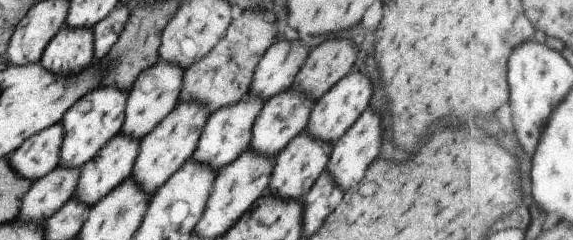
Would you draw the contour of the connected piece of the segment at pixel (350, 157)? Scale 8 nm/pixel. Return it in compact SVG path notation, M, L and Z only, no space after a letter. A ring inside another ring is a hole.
M365 109L356 121L333 143L333 148L325 170L333 177L335 184L342 189L354 187L368 165L374 161L380 149L380 117L376 111Z

